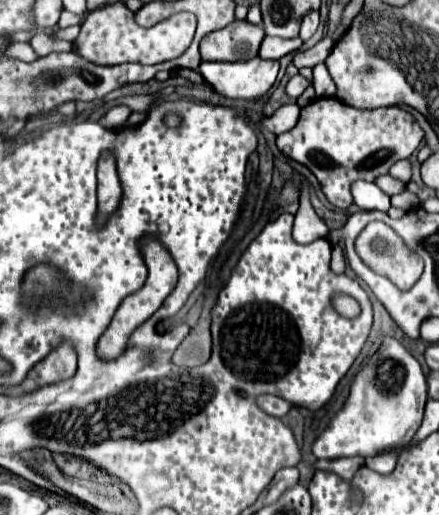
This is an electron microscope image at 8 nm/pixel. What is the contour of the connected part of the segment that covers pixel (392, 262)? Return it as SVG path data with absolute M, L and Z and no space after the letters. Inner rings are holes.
M386 224L384 230L362 230L356 242L356 252L362 262L372 266L374 272L390 276L390 280L398 284L398 288L410 288L422 276L422 258L406 250L402 238L398 238L398 234ZM376 236L384 236L384 240L388 242L386 254L376 254L372 250L372 240Z

